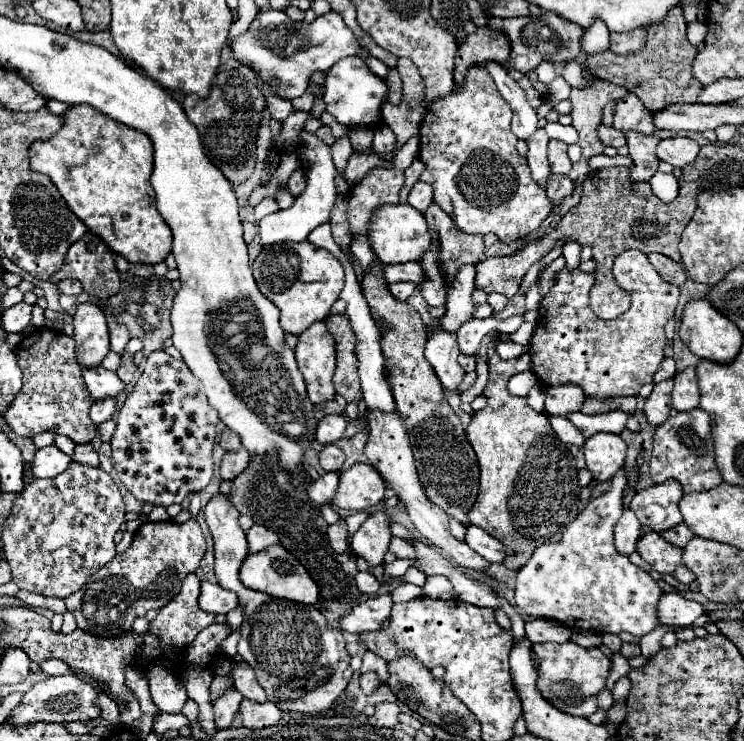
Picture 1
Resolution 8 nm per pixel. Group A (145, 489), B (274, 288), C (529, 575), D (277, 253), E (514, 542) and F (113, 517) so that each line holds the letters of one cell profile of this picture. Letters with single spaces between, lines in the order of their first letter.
A
B D
C
E
F

